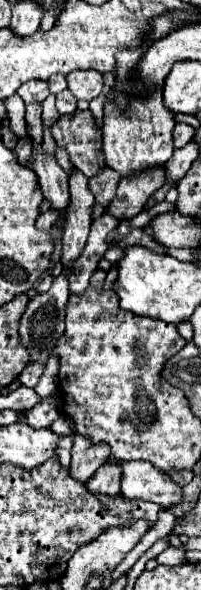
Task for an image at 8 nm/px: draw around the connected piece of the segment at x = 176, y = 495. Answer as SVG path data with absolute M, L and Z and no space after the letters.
M110 458L110 462L122 466L122 494L126 498L146 498L162 508L172 508L184 500L182 488L150 462L122 462L116 458Z

